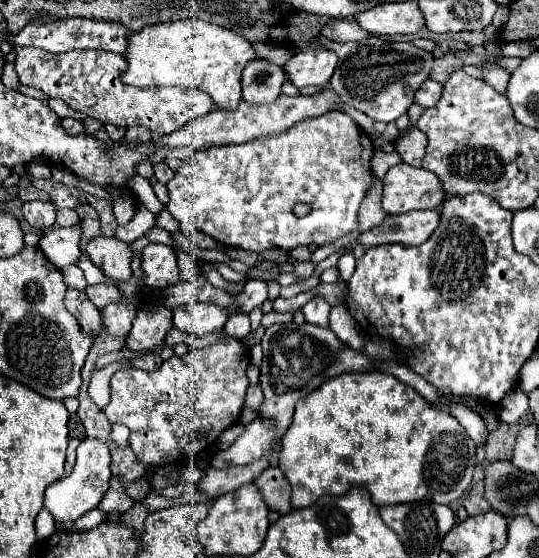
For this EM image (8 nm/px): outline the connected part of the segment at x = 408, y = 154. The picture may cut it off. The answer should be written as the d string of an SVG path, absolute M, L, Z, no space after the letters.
M412 127L406 133L402 133L396 143L394 143L396 151L402 157L402 163L408 163L412 167L422 167L422 157L426 153L426 135Z

